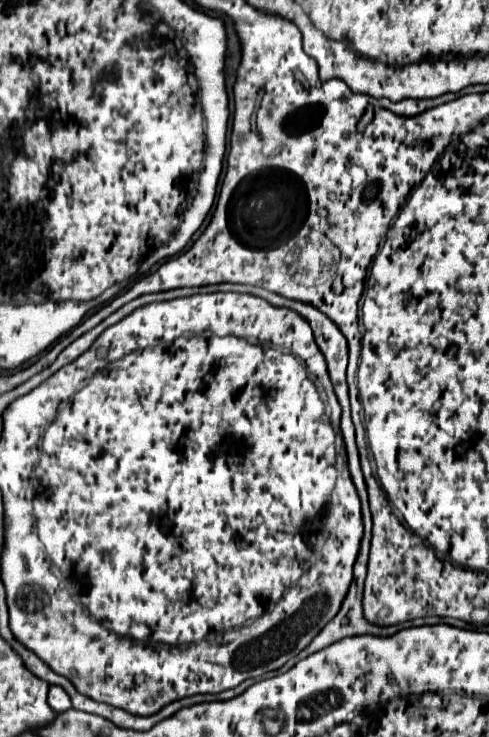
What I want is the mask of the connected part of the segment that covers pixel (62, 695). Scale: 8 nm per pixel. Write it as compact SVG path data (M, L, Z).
M52 685L50 691L48 691L48 705L50 705L56 713L66 711L66 709L72 707L72 705L70 705L70 697L66 695L66 691L64 691L62 687L56 687L56 685Z

